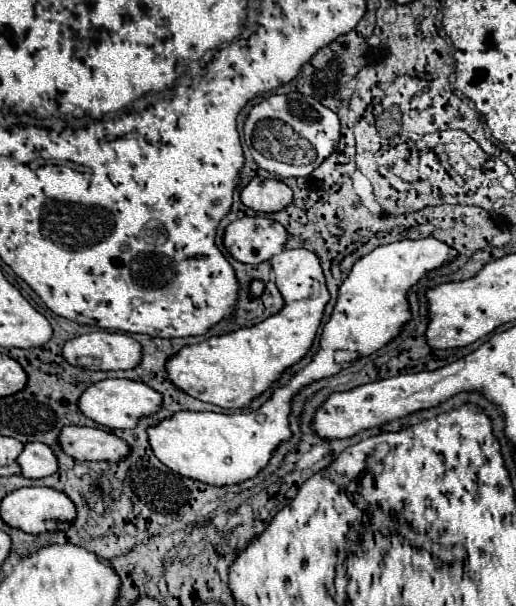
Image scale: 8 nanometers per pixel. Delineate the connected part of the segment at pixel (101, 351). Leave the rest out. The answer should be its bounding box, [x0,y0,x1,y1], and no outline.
[63,331,141,369]

